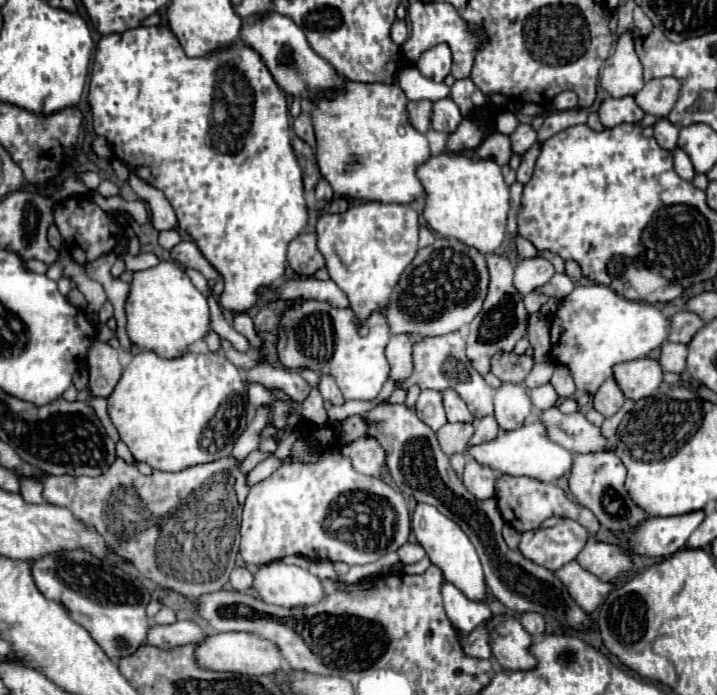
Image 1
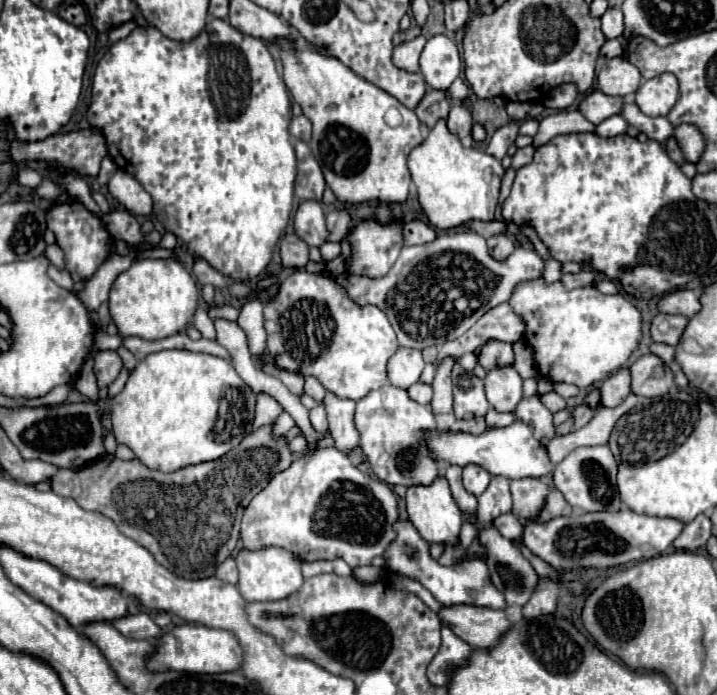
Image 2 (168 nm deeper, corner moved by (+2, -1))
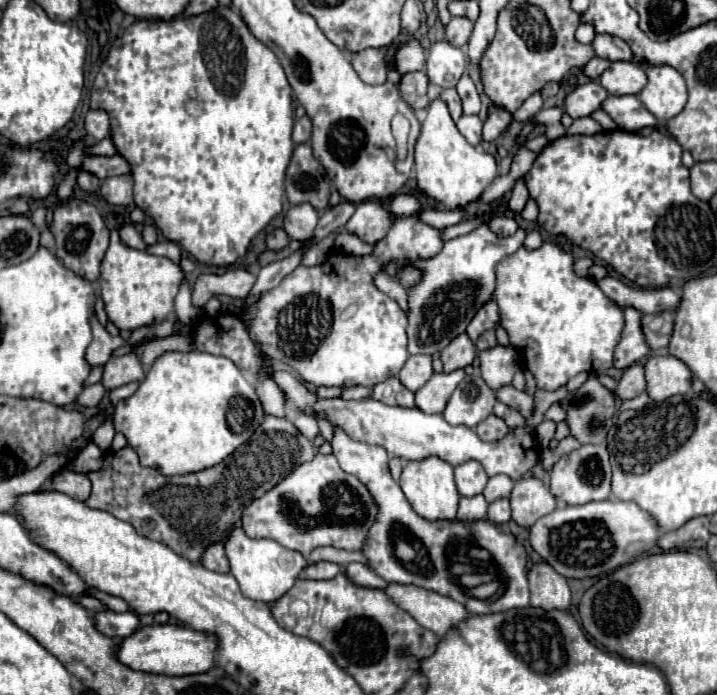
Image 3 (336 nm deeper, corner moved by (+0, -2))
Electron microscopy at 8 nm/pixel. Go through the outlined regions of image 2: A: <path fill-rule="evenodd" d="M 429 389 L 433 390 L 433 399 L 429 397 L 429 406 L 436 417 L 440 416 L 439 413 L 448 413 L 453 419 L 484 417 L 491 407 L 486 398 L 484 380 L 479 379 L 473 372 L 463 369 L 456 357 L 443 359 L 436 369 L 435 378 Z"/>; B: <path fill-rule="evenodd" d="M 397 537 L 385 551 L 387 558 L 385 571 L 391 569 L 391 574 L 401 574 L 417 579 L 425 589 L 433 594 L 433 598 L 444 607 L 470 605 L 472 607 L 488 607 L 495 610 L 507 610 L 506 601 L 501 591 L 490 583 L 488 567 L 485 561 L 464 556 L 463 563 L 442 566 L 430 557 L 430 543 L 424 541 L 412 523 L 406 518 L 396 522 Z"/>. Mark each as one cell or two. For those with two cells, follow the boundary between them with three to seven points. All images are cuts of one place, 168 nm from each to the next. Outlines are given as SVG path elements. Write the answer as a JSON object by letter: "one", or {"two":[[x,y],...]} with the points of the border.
{"A":{"two":[[456,360],[452,365],[449,375],[452,384],[452,415]]},"B":"one"}

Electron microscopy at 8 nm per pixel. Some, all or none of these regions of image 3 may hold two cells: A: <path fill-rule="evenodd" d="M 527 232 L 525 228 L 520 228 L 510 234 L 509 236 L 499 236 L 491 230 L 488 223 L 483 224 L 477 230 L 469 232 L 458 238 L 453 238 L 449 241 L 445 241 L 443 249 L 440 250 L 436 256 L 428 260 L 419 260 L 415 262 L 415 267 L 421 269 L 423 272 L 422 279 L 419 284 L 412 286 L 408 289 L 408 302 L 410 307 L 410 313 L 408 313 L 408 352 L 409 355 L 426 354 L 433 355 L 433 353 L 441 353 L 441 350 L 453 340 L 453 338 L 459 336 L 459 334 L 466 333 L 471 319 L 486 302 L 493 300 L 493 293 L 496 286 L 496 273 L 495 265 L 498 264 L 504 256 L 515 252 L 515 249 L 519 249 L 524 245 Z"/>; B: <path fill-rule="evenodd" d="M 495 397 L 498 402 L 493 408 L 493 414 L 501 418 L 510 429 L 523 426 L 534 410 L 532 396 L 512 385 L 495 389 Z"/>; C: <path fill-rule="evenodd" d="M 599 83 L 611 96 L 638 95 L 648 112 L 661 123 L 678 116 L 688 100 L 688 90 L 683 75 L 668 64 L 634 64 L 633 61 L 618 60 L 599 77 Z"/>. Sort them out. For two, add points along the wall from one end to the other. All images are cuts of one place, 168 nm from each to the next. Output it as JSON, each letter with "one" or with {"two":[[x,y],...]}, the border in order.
{"A":"one","B":{"two":[[498,402],[502,401],[506,405],[514,407],[526,418]]},"C":{"two":[[641,64],[647,80],[638,92],[638,95]]}}

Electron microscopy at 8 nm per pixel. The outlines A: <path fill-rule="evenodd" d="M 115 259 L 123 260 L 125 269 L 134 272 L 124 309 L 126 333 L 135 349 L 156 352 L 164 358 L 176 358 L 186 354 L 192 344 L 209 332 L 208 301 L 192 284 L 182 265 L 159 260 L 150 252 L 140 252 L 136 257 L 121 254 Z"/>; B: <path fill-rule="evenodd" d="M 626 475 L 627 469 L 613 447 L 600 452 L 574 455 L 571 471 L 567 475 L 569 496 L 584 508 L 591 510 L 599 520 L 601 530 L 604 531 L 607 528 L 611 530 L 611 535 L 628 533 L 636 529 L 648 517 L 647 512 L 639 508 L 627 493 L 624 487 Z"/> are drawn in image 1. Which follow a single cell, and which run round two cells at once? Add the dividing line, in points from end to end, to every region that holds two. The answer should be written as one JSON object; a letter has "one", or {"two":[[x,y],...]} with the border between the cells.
{"A":{"two":[[161,261],[151,267],[134,272]]},"B":"one"}

